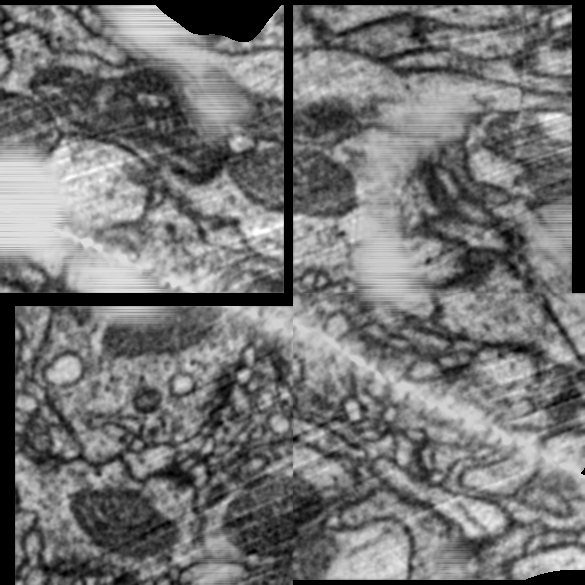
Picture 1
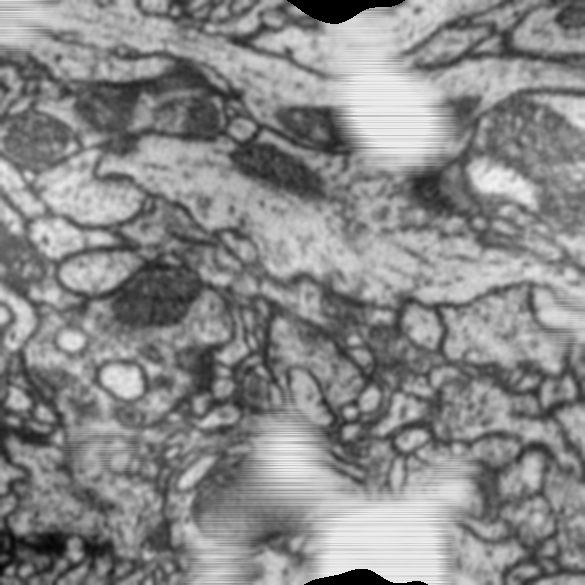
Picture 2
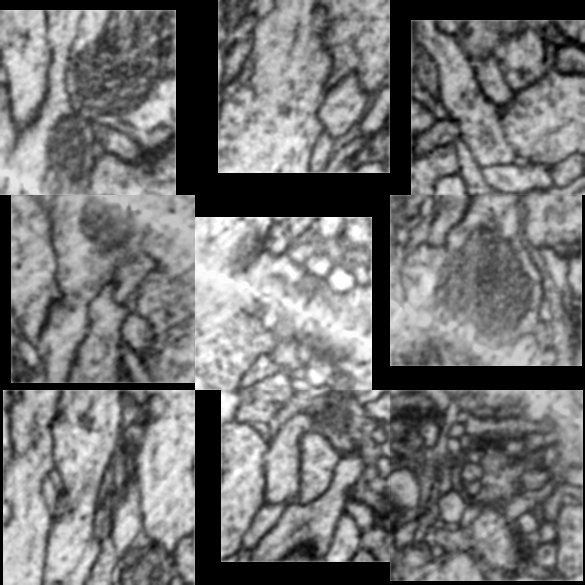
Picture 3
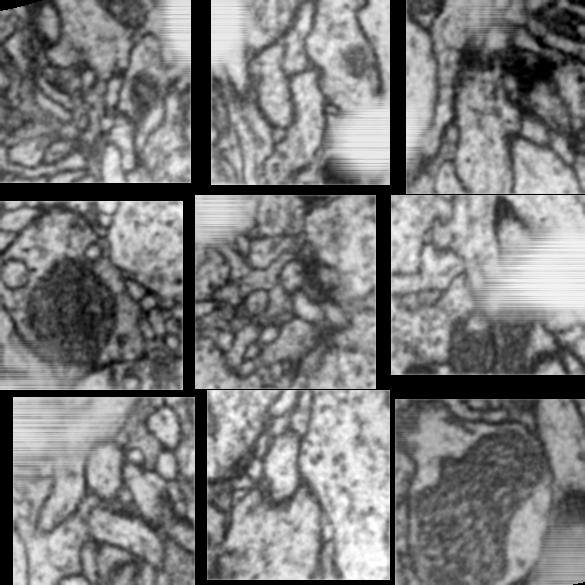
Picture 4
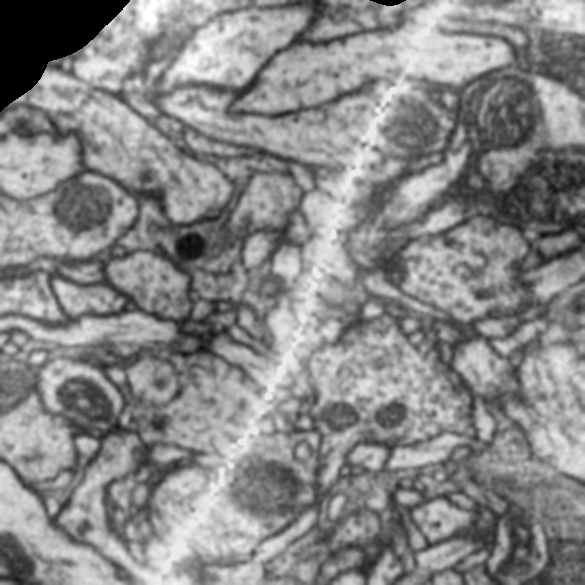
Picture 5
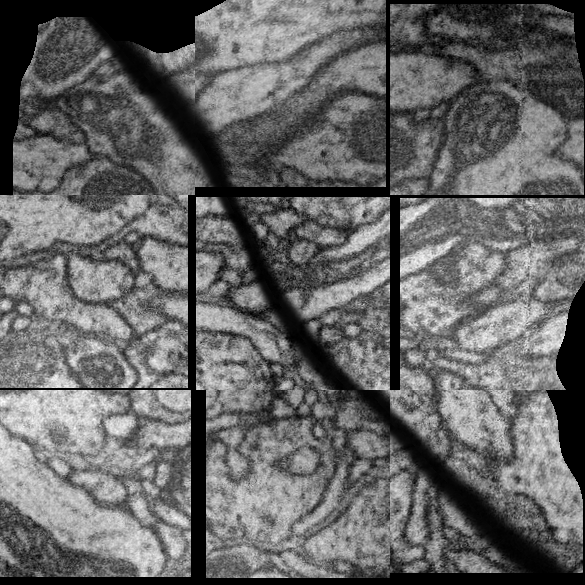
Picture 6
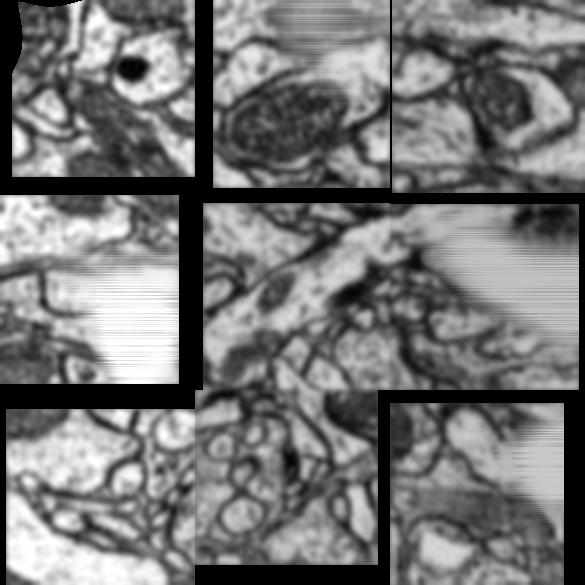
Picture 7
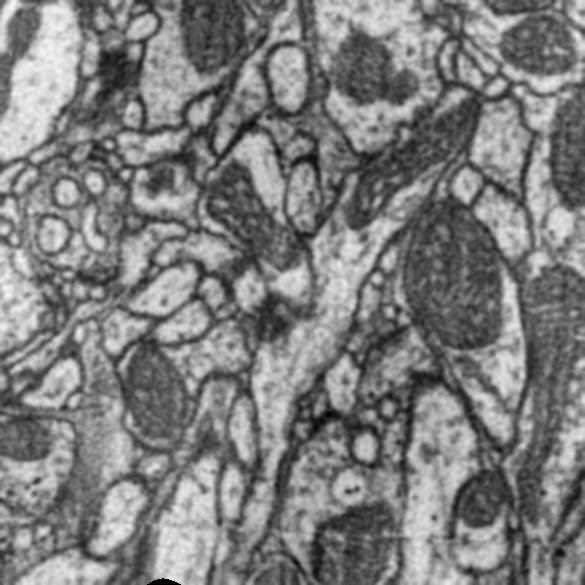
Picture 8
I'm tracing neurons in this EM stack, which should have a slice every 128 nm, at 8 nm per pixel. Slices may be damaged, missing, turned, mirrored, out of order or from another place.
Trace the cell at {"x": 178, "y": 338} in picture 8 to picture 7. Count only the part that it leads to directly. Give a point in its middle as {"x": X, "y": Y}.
{"x": 322, "y": 375}

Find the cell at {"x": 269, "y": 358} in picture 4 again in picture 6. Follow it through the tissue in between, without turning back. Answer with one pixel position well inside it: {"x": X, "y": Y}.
{"x": 301, "y": 252}

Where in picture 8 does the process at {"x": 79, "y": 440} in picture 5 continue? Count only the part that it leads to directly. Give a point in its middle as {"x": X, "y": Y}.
{"x": 132, "y": 111}

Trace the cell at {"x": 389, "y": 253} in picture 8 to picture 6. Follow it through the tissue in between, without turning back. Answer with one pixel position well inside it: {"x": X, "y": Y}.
{"x": 284, "y": 222}

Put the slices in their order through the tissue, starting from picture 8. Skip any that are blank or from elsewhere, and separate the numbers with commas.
8, 7, 6, 5, 4, 3, 2, 1

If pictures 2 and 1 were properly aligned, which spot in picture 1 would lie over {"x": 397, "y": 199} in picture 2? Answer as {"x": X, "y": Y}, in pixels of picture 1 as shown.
{"x": 399, "y": 192}

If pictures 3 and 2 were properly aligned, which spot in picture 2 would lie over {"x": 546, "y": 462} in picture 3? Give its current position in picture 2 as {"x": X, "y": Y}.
{"x": 123, "y": 552}

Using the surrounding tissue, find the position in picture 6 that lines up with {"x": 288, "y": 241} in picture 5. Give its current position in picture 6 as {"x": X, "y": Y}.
{"x": 273, "y": 250}

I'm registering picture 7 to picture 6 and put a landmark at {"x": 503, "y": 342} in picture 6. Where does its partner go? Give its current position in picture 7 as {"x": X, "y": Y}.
{"x": 492, "y": 334}

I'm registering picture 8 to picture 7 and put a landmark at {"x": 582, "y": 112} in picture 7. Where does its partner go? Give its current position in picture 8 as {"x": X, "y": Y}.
{"x": 459, "y": 584}

